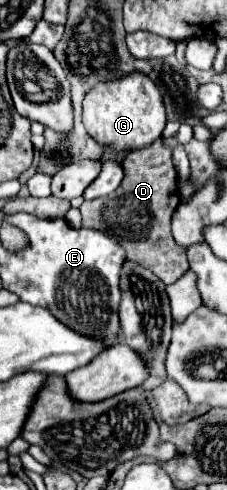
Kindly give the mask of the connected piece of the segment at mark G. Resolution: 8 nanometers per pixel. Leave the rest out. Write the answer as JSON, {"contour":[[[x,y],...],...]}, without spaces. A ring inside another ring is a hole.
{"contour":[[[132,71],[130,75],[122,75],[120,79],[96,83],[82,101],[82,121],[86,131],[98,143],[112,147],[114,151],[134,151],[148,147],[156,139],[160,139],[166,125],[164,101],[156,83],[148,75]]]}

